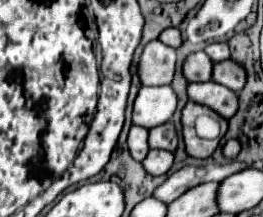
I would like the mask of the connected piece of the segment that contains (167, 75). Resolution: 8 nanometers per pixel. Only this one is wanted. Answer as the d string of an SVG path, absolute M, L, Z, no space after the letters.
M149 41L137 65L141 85L169 85L175 73L175 61L175 49L169 49L161 41Z

